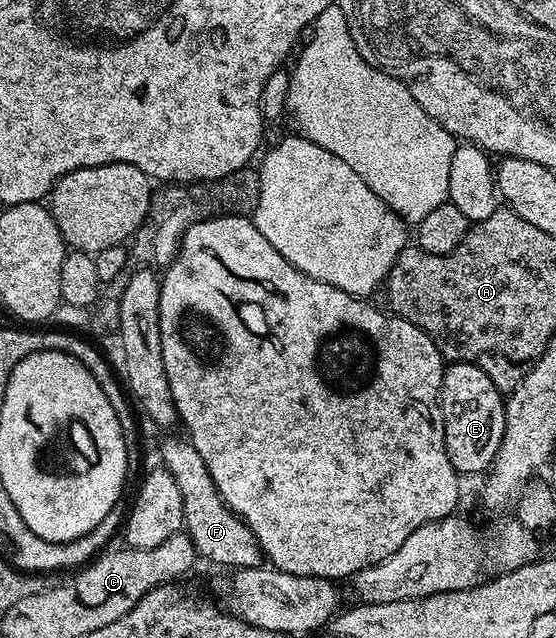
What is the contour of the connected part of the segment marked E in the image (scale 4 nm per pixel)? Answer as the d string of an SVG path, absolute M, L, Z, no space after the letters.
M469 362L445 365L440 389L440 417L444 423L446 452L457 475L483 475L491 467L504 439L505 405L505 395L494 384L494 380L482 372L482 368Z

